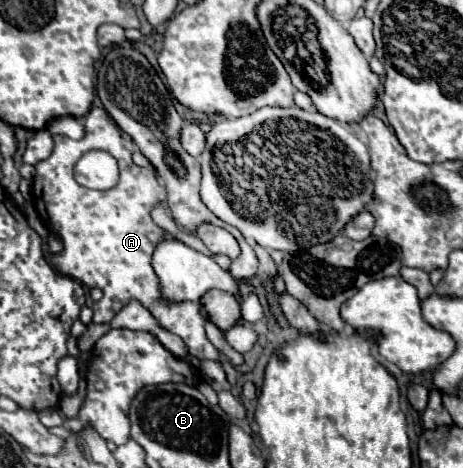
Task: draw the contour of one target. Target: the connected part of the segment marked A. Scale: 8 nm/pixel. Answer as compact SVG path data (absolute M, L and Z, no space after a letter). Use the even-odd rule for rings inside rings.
M91 108L89 110L89 114L85 116L85 132L87 134L81 140L71 140L67 136L53 136L53 152L49 154L49 158L35 164L35 178L33 178L33 186L31 186L33 204L39 212L41 222L53 234L57 234L57 238L65 246L65 250L61 254L51 256L51 264L63 276L69 276L69 278L73 278L73 280L77 280L77 282L81 282L89 288L101 288L103 290L103 298L93 304L93 322L95 324L99 324L99 322L109 324L111 318L123 306L127 306L131 300L137 300L137 302L143 304L143 308L147 308L153 314L153 318L161 324L161 328L169 330L171 334L177 334L187 344L191 356L195 356L195 358L219 358L219 350L205 336L205 320L207 318L201 314L199 302L167 302L161 296L161 282L159 282L159 278L157 278L157 274L151 266L151 256L153 256L153 250L157 248L159 242L175 238L175 236L169 234L167 230L159 228L151 218L151 210L159 202L165 202L165 198L167 198L165 188L157 180L157 174L153 172L153 168L139 168L139 166L133 164L131 150L123 146L119 126L113 122L113 118L109 118L109 114L103 108ZM89 150L109 152L119 162L121 180L111 190L105 190L105 192L103 190L89 190L89 188L75 182L73 166Z

